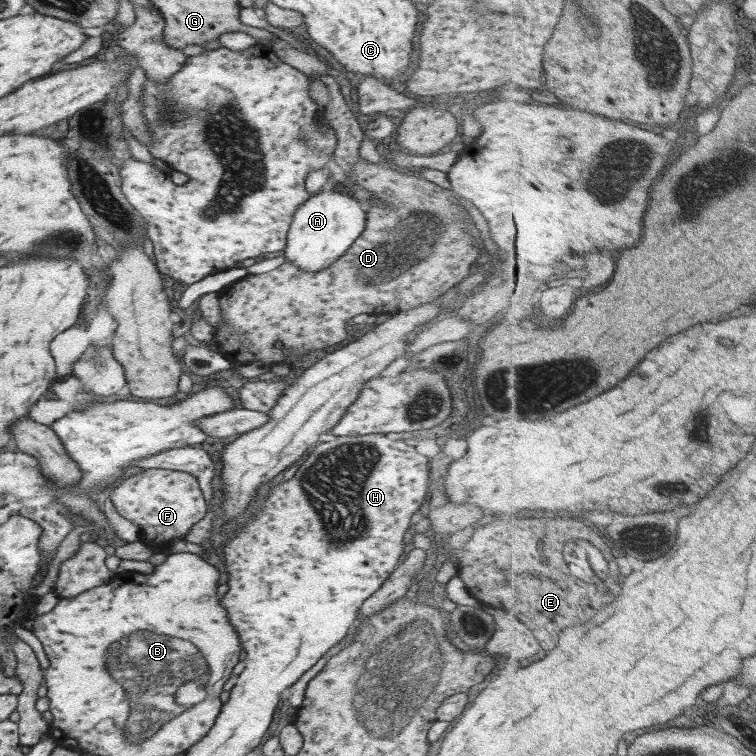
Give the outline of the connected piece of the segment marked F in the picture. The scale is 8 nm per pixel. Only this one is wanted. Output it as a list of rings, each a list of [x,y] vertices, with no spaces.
[[[147,468],[141,473],[123,478],[107,495],[117,516],[138,528],[143,542],[151,548],[163,548],[173,540],[183,539],[192,524],[206,512],[197,480],[187,471],[167,468]]]

